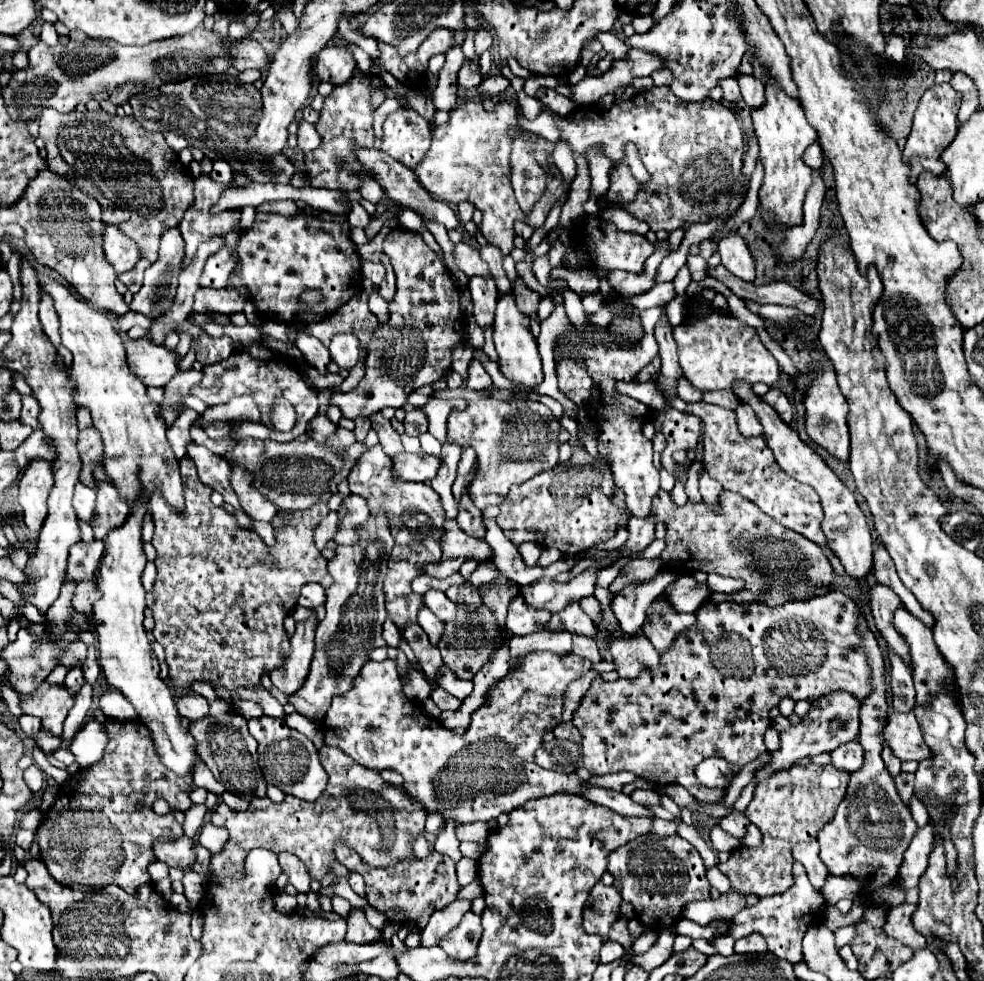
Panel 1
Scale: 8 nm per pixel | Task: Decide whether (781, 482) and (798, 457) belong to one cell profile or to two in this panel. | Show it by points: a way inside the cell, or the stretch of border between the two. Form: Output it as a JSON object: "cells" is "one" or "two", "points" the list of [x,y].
{"cells":"two","points":[[763,434],[769,447],[773,450],[773,455],[781,469],[797,479],[797,481],[809,484],[815,488],[821,500],[822,519]]}

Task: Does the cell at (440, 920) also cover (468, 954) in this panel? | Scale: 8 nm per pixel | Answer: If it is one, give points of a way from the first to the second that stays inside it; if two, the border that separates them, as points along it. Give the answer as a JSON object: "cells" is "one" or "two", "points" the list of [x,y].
{"cells":"two","points":[[439,946],[441,939],[443,939],[443,937],[446,937],[451,931],[453,931],[453,929],[456,929],[460,925],[462,918],[471,910]]}

